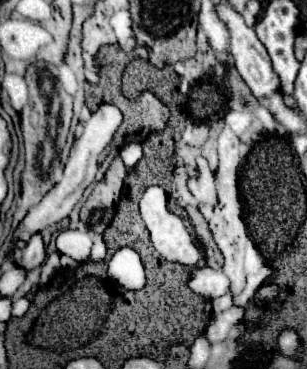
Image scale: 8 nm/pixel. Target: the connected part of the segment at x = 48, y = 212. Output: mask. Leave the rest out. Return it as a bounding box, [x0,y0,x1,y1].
[16,102,122,240]

